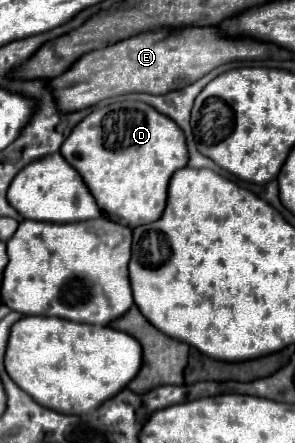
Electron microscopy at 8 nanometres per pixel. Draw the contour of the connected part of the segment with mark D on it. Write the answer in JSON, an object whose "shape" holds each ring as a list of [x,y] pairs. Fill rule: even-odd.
{"shape":[[[114,102],[110,106],[98,108],[90,112],[64,140],[60,154],[76,168],[92,192],[100,212],[104,218],[124,224],[128,228],[136,228],[142,224],[156,222],[166,208],[166,190],[172,174],[188,164],[188,150],[184,132],[168,120],[168,116],[156,112],[152,106],[144,102]]]}

